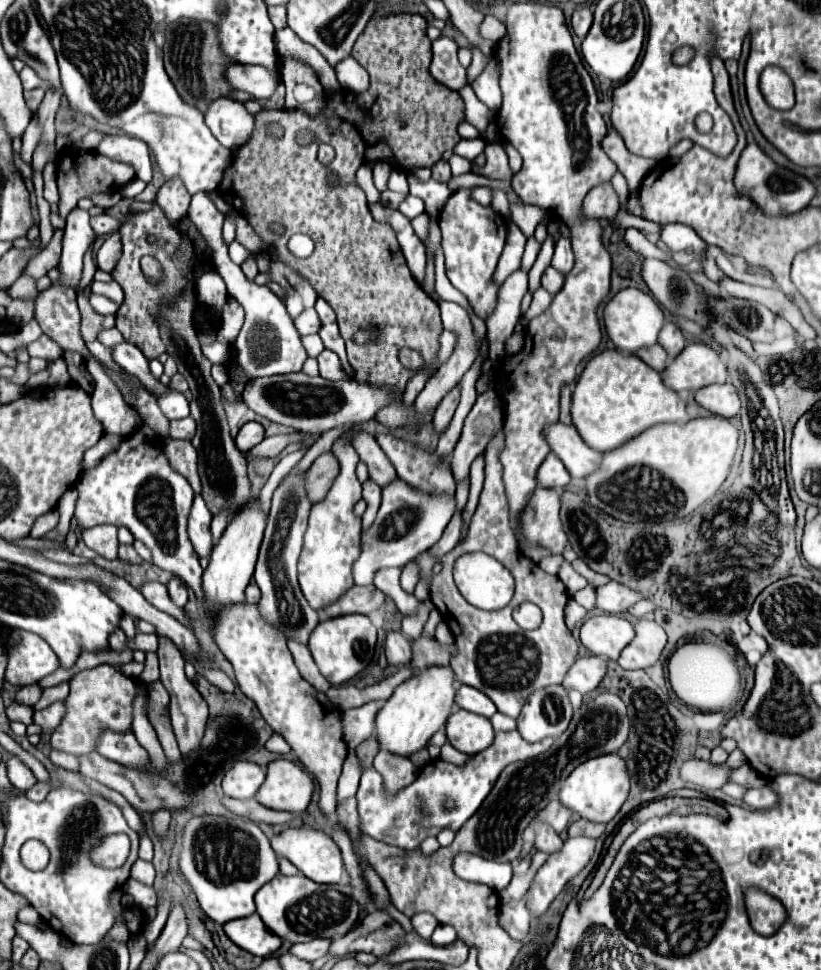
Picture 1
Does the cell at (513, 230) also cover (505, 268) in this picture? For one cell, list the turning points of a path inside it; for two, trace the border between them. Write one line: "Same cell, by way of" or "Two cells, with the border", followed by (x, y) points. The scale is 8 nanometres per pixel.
Same cell, by way of (515, 250)

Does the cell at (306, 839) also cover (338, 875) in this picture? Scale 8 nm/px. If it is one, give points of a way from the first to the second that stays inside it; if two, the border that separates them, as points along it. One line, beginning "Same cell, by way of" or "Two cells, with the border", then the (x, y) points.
Same cell, by way of (317, 861)

